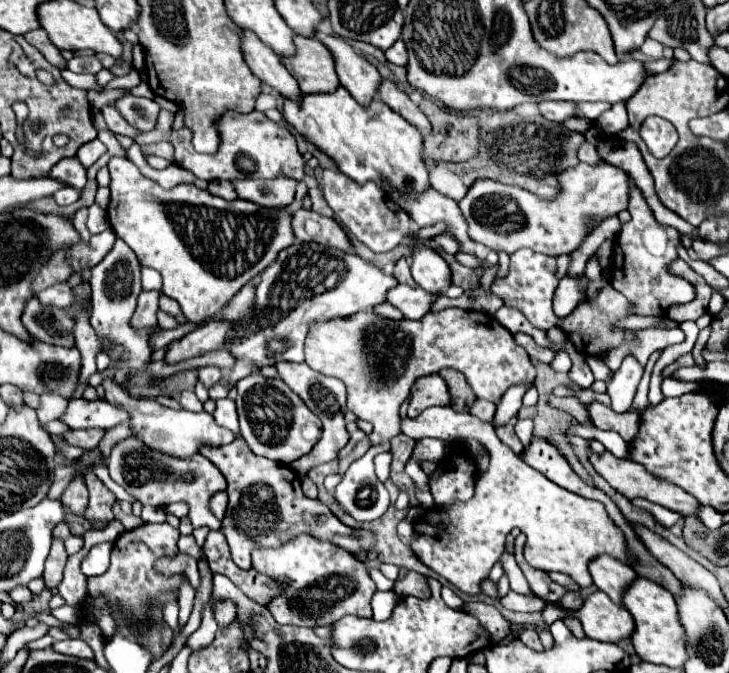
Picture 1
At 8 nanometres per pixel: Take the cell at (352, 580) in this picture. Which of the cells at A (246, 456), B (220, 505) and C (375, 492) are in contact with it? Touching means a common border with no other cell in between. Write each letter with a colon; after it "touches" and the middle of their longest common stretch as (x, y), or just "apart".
A: touches (295, 538)
B: apart
C: apart

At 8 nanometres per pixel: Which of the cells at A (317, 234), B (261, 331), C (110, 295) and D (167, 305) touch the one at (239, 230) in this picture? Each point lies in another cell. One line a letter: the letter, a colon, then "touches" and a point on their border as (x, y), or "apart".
A: touches (291, 225)
B: touches (276, 257)
C: touches (131, 248)
D: touches (178, 304)

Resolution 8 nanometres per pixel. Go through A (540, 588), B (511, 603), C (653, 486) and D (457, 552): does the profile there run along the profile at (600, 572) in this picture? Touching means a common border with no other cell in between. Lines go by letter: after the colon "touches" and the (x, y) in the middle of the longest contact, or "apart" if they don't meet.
A: apart
B: apart
C: apart
D: touches (598, 557)

